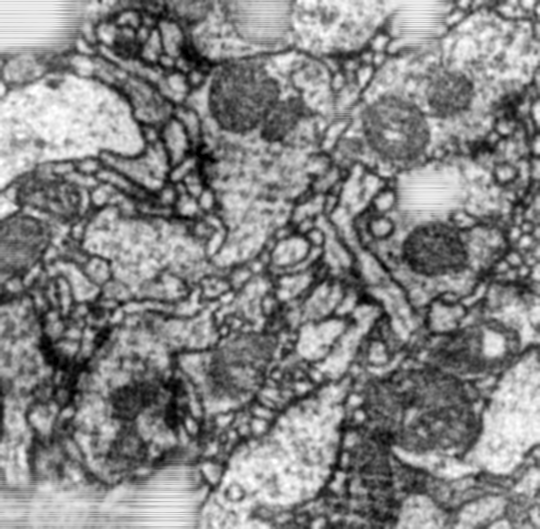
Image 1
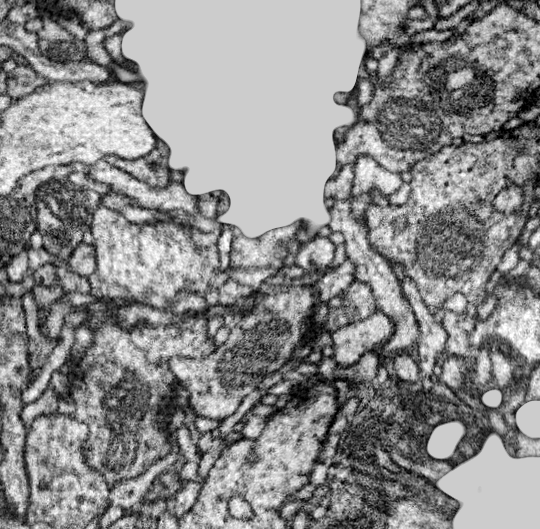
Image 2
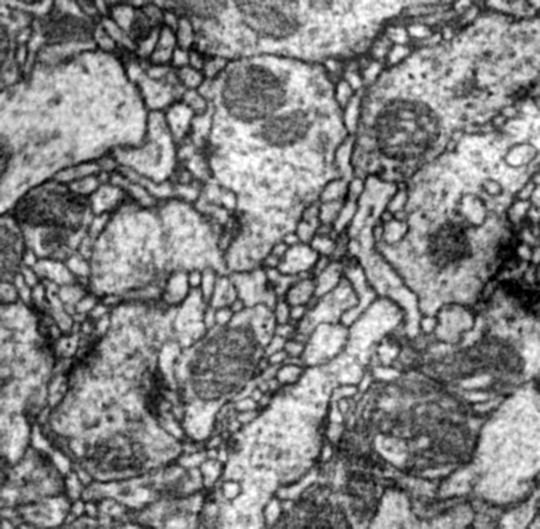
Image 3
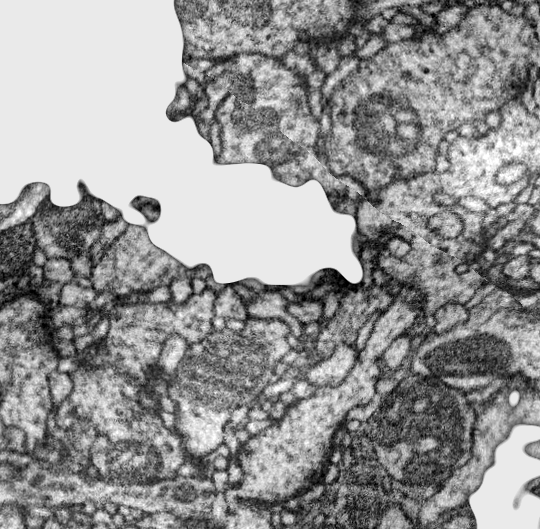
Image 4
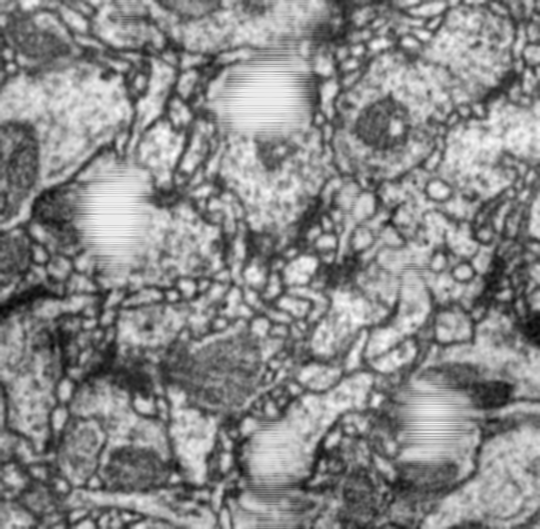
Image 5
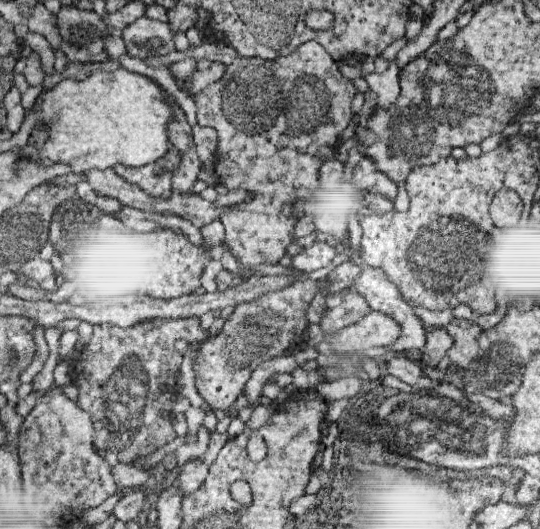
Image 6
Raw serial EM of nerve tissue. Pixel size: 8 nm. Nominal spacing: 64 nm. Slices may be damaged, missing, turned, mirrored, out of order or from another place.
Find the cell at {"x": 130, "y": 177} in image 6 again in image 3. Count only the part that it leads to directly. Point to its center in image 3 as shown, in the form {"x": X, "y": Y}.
{"x": 156, "y": 158}

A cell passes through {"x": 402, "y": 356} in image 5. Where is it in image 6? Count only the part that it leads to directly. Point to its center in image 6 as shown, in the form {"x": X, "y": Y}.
{"x": 401, "y": 368}

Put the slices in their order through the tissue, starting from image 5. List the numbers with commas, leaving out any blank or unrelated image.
5, 4, 3, 1, 2, 6

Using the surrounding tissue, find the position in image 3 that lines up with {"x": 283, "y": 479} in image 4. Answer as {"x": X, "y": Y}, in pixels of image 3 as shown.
{"x": 274, "y": 464}

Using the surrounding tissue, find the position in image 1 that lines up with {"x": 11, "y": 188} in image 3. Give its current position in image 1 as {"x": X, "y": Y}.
{"x": 5, "y": 174}

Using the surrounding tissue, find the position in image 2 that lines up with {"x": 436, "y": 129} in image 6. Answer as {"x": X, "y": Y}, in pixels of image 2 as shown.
{"x": 440, "y": 122}

